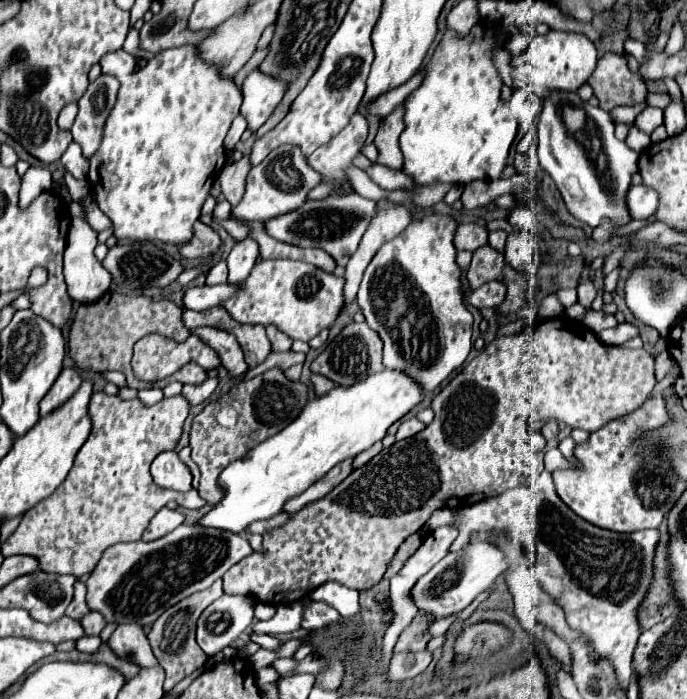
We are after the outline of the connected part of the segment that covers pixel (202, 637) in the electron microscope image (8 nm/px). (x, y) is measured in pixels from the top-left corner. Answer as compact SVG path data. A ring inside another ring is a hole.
M223 595L197 621L197 643L211 657L231 645L253 621L255 601L247 595Z

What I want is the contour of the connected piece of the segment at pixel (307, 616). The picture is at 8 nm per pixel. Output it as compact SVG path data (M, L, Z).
M311 601L311 605L303 613L301 627L307 631L315 631L315 629L321 629L329 623L335 623L339 618L338 612L333 608L331 609L329 605L319 603L319 601Z

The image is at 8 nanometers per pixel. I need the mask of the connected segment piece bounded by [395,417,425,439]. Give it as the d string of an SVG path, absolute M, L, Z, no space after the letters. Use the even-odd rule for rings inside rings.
M411 417L411 419L407 419L407 421L403 421L401 423L401 427L399 427L399 431L397 431L397 439L405 439L405 437L413 437L415 433L419 433L421 429L423 429L425 425L419 421L419 419L415 419L415 417Z

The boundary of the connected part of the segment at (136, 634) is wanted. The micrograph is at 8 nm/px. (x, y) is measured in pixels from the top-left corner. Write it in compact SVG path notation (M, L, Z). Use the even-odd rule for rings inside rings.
M137 623L119 625L107 643L117 651L117 655L133 655L133 663L137 663L137 667L159 665L145 631Z

